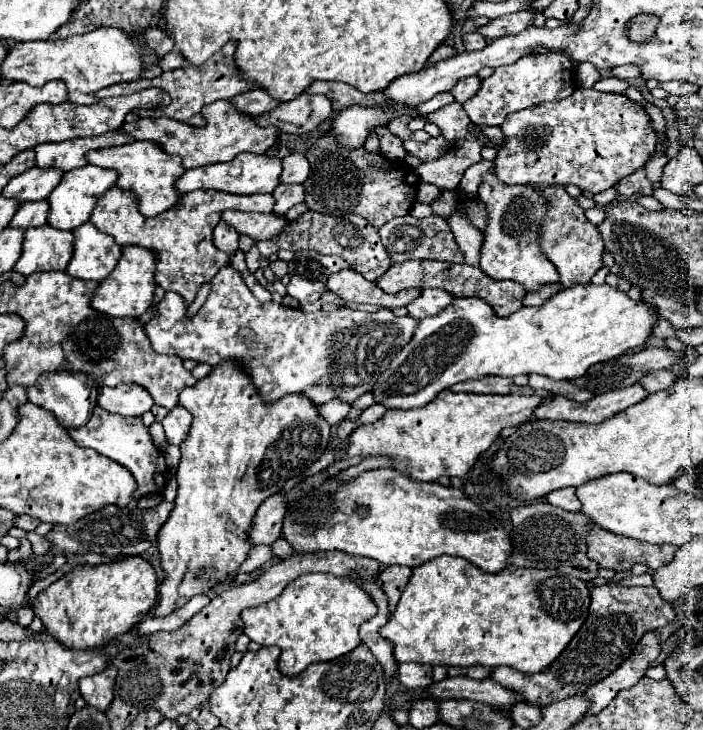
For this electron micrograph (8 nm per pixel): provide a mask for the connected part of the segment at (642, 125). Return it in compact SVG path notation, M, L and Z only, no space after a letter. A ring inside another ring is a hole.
M584 87L576 89L570 99L540 103L512 113L500 129L506 141L498 149L494 175L502 183L576 185L594 195L610 189L620 177L640 169L658 141L644 107L626 95L598 93Z

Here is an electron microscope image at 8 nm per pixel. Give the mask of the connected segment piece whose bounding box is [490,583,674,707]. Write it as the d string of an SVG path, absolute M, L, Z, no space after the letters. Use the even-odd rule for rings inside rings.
M604 583L592 589L592 603L588 613L590 615L586 623L546 671L526 675L510 667L496 667L492 669L490 679L518 693L526 703L546 707L570 695L582 693L590 685L610 675L626 657L630 657L634 645L642 639L644 633L660 629L674 619L672 605L660 599L656 587L618 587L616 583Z

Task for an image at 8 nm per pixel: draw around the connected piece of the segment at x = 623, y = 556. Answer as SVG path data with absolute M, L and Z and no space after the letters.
M590 525L588 529L588 559L594 559L600 567L612 569L616 573L630 571L636 563L644 563L650 569L658 569L670 559L678 549L674 545L650 545L644 541L634 541Z

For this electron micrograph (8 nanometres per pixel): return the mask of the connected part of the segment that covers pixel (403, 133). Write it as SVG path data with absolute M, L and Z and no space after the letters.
M400 115L396 119L392 119L386 127L390 129L390 133L394 133L396 137L400 137L402 141L412 139L412 131L408 129L408 123L414 119L414 115Z

